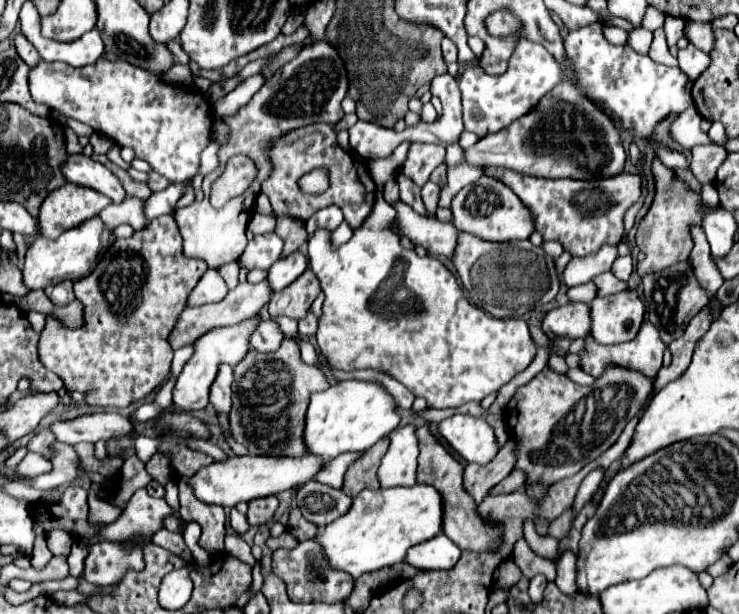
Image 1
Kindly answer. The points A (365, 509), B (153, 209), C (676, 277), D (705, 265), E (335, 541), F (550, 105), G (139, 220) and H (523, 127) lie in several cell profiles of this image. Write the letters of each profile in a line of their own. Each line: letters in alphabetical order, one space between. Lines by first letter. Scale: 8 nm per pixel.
A E
B
C
D
F H
G

